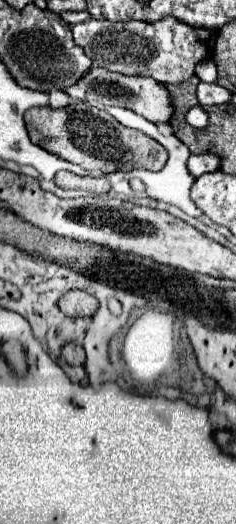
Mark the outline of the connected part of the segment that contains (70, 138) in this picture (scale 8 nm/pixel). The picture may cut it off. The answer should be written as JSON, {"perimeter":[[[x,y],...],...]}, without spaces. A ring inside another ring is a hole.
{"perimeter":[[[73,104],[59,110],[49,106],[29,108],[25,112],[25,124],[33,144],[51,154],[57,154],[63,160],[79,164],[87,172],[115,172],[131,168],[161,170],[167,162],[167,152],[159,142],[139,130],[119,124],[111,114],[85,104]]]}

